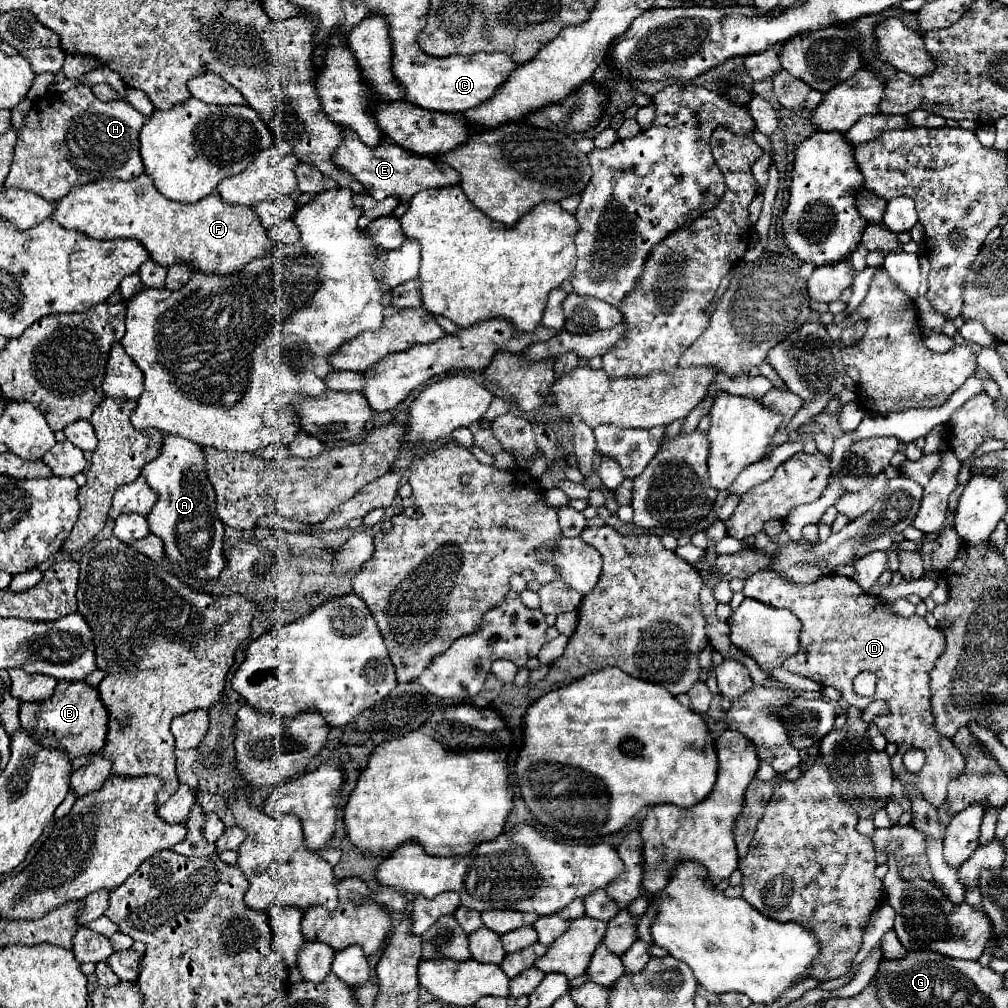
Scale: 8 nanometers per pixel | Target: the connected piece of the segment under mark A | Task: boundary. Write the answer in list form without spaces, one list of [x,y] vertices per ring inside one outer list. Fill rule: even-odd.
[[[168,433],[164,435],[162,453],[144,467],[142,475],[148,485],[160,493],[158,503],[146,519],[150,523],[150,531],[164,541],[164,553],[168,559],[178,563],[182,571],[192,577],[216,579],[226,565],[222,553],[224,523],[216,513],[214,487],[208,481],[202,447]]]

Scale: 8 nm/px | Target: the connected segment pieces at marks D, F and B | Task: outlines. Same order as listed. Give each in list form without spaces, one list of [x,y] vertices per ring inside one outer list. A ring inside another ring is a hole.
[[[764,569],[764,571],[758,571],[758,573],[754,573],[754,577],[748,577],[744,581],[742,593],[746,597],[762,601],[764,605],[770,605],[770,607],[790,609],[802,621],[800,649],[798,649],[798,653],[794,653],[794,657],[788,657],[782,663],[782,667],[786,671],[808,677],[822,687],[830,685],[830,687],[838,689],[842,693],[842,697],[846,699],[846,703],[860,709],[860,711],[864,711],[876,699],[888,701],[890,717],[876,717],[874,725],[884,733],[884,737],[890,743],[898,745],[898,751],[892,757],[894,775],[900,779],[902,785],[914,785],[914,789],[918,789],[924,795],[924,799],[930,801],[934,807],[942,807],[942,803],[946,799],[946,785],[950,783],[950,779],[960,775],[964,769],[964,757],[958,753],[952,739],[942,737],[934,729],[934,715],[930,709],[930,697],[932,697],[930,685],[928,685],[930,683],[930,671],[946,647],[944,633],[936,627],[930,627],[918,615],[900,617],[900,615],[890,613],[888,605],[880,597],[870,597],[852,577],[844,577],[838,573],[830,575],[826,579],[820,579],[818,585],[814,583],[814,585],[802,589],[802,587],[794,587],[794,585],[786,583],[776,573],[770,573],[768,569]],[[912,747],[922,749],[926,753],[926,763],[918,773],[906,771],[906,767],[902,763],[902,755]]]
[[[144,173],[130,181],[100,179],[96,183],[74,185],[66,197],[54,203],[50,219],[64,229],[80,231],[92,239],[138,239],[162,267],[188,263],[192,269],[204,273],[234,273],[274,247],[274,241],[270,241],[268,231],[250,207],[228,205],[218,193],[196,203],[170,201],[156,191],[152,179]]]
[[[60,681],[54,695],[42,703],[22,703],[20,723],[26,733],[34,733],[44,747],[64,751],[70,759],[102,751],[108,733],[108,713],[100,701],[96,687],[84,681]]]

